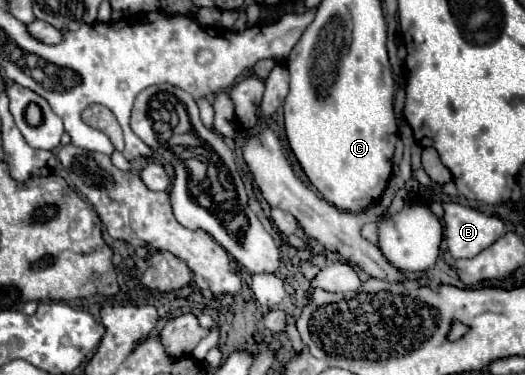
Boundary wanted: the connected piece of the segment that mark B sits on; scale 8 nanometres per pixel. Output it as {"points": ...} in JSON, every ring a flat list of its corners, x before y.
{"points":[[443,202,443,228,453,258,473,258,506,233,505,222,469,206]]}

